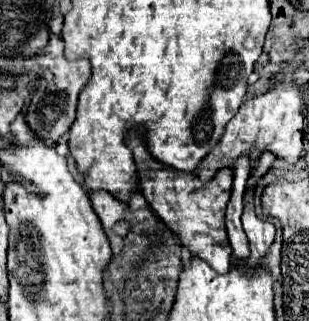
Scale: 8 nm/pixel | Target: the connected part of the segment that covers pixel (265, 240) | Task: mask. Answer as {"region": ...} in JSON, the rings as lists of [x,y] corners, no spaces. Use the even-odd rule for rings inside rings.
{"region":[[[248,189],[244,195],[245,212],[243,212],[243,230],[249,238],[249,248],[251,248],[251,258],[247,260],[249,266],[261,264],[263,256],[271,248],[275,240],[275,226],[271,222],[263,222],[255,216],[253,210],[254,191]]]}

